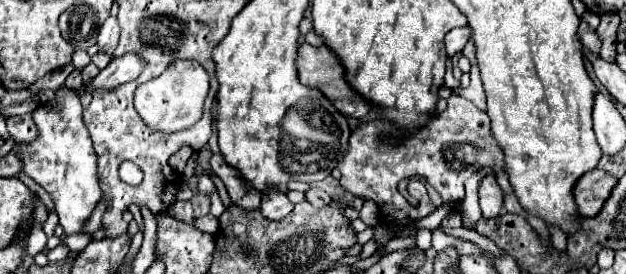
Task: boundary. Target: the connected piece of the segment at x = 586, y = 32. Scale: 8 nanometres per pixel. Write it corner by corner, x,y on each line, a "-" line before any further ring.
584,20
580,22
578,28
578,36
579,39
582,40
582,44
594,54
594,56
598,56
598,52
600,52
600,46
602,46
602,42
600,42
600,38
598,38
598,34
588,26

